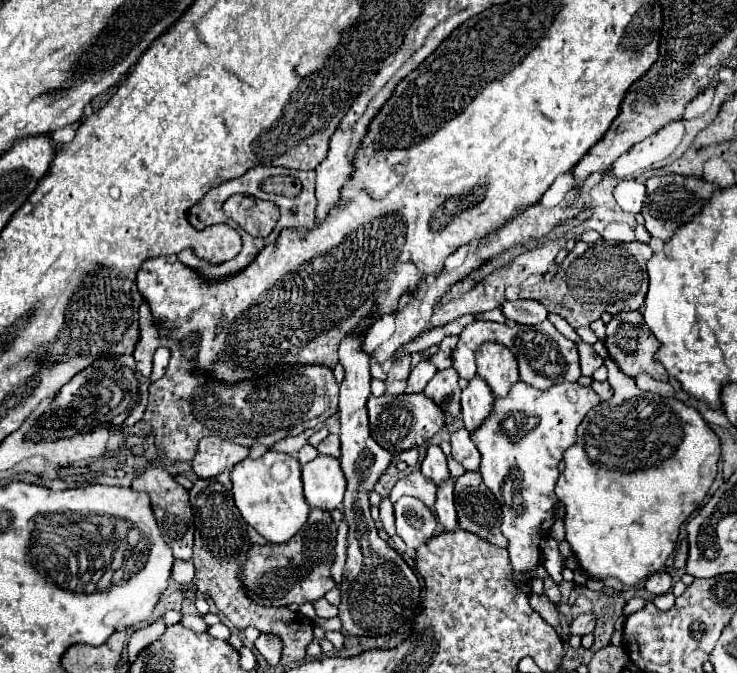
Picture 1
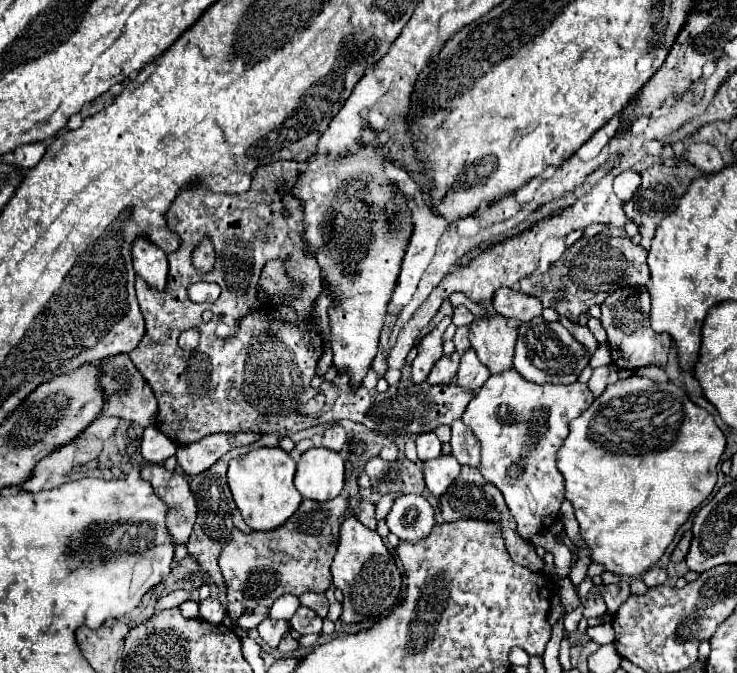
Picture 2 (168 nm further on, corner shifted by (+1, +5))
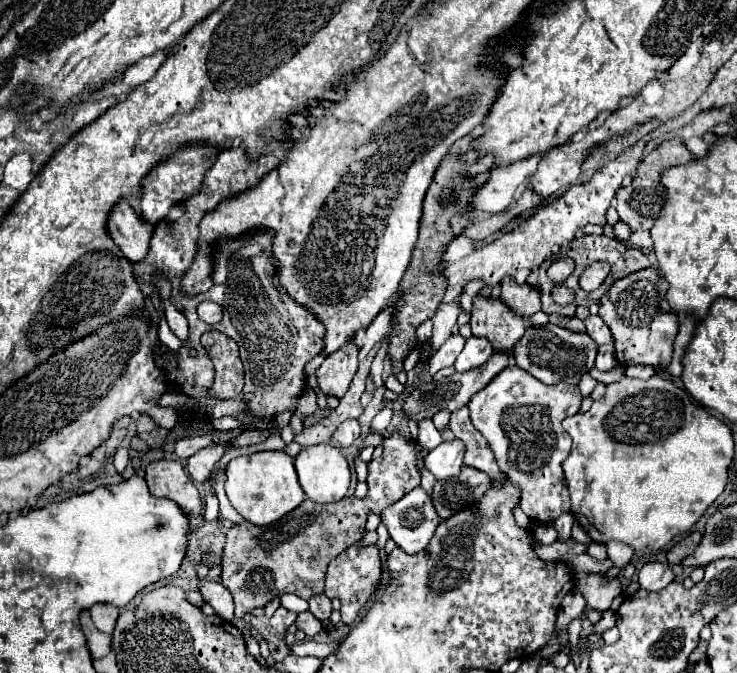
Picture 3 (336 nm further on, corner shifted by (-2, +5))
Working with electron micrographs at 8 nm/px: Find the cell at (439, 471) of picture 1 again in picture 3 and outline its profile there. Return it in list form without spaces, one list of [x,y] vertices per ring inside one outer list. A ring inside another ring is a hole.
[[[422,421],[418,423],[418,445],[424,451],[432,451],[442,443],[442,435],[440,431],[434,427],[432,421]]]

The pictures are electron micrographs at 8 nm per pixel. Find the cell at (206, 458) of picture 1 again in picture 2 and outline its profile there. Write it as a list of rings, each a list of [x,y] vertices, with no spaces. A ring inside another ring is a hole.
[[[215,433],[197,443],[177,445],[177,461],[185,475],[199,475],[207,471],[221,455],[235,447],[251,445],[259,439],[259,433]]]

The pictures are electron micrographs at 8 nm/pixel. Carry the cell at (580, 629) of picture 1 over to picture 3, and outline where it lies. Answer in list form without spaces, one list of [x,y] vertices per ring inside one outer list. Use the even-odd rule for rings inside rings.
[[[576,573],[574,585],[584,595],[590,609],[606,611],[612,605],[612,599],[620,595],[620,581],[618,579],[604,579],[598,573]]]

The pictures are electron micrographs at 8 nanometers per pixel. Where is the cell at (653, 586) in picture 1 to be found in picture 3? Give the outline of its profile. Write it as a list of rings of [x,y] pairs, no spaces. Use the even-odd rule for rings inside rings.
[[[650,561],[650,563],[644,563],[642,569],[638,571],[638,583],[646,591],[660,591],[672,581],[674,581],[674,573],[666,563]]]

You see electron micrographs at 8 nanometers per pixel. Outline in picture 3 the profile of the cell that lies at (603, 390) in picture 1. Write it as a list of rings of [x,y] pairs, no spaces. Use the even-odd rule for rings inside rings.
[[[600,345],[598,347],[598,357],[596,357],[596,369],[598,371],[610,371],[616,367],[616,357],[614,357],[614,345]]]

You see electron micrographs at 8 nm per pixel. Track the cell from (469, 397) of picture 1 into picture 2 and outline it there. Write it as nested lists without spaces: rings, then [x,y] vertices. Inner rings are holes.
[[[469,347],[461,355],[461,363],[457,369],[457,385],[477,393],[483,387],[483,383],[489,379],[489,375],[491,375],[489,369],[485,369],[485,365],[481,365],[477,353],[473,351],[473,347]]]

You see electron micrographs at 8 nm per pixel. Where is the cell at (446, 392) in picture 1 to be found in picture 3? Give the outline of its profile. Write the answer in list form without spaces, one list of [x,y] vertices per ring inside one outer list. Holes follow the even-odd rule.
[[[458,333],[452,335],[452,337],[430,357],[430,361],[428,361],[428,371],[430,371],[430,375],[436,375],[440,369],[454,365],[454,361],[456,361],[458,353],[462,351],[462,347],[464,347],[464,339],[462,339]]]

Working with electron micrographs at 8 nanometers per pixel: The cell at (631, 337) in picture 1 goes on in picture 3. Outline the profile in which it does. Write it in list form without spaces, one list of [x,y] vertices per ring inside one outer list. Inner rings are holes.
[[[648,267],[646,271],[636,271],[628,277],[622,277],[600,299],[598,315],[612,331],[618,365],[658,367],[670,363],[672,343],[678,333],[678,317],[670,311],[670,305],[666,301],[666,289],[668,285],[664,279],[660,279],[656,267]]]

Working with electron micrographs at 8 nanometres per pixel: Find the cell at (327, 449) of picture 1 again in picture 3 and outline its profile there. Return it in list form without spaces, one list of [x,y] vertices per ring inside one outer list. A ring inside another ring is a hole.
[[[348,419],[338,425],[338,429],[332,435],[332,441],[344,449],[344,447],[350,447],[354,443],[354,439],[358,439],[358,435],[360,435],[358,419]]]

